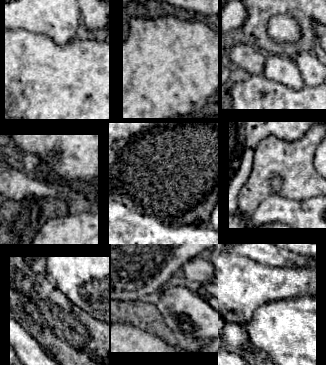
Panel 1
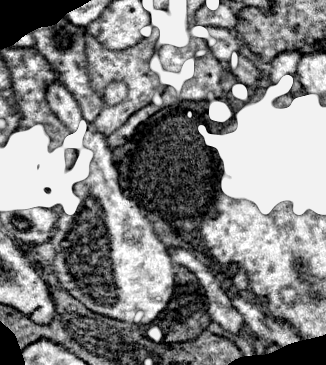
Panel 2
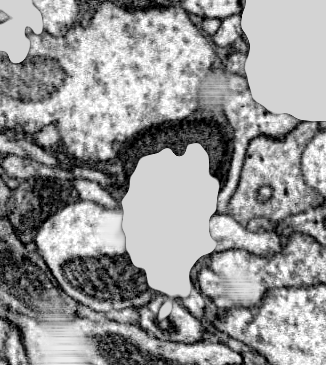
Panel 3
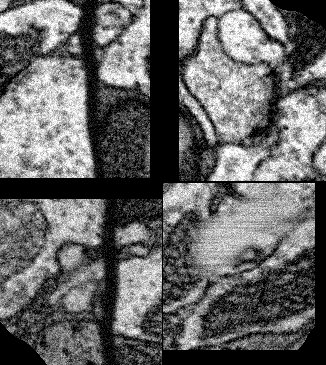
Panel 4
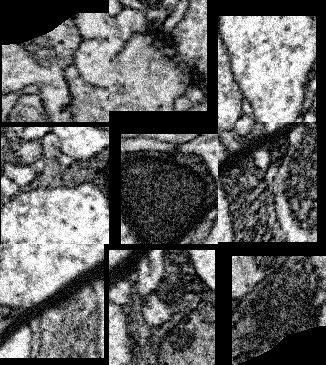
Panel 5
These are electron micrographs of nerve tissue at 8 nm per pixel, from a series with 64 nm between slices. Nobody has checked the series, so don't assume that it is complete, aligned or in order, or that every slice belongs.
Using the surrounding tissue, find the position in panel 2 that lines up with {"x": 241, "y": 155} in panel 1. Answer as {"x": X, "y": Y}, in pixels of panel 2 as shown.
{"x": 150, "y": 116}

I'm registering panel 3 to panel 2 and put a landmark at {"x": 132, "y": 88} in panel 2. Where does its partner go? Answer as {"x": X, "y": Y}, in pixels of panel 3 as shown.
{"x": 262, "y": 178}

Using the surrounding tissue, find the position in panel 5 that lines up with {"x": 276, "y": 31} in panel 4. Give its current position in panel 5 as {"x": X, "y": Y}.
{"x": 119, "y": 3}

